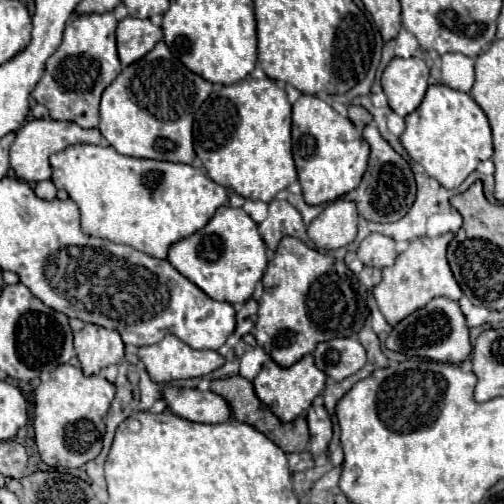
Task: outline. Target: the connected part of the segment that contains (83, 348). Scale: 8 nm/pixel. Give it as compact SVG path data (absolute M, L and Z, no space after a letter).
M90 323L74 333L74 349L86 375L100 373L104 367L124 359L124 343L118 333Z

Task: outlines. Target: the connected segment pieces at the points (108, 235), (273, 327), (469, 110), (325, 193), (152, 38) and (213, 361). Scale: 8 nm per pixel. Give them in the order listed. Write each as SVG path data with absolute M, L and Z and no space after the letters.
M90 143L68 145L66 149L50 157L50 167L56 189L64 189L70 195L70 199L80 207L82 231L86 235L108 239L112 243L124 243L158 259L166 259L170 245L202 229L212 219L216 209L228 201L226 189L214 183L198 167L186 163L126 157L120 155L112 145L90 145Z
M284 237L280 241L274 259L266 267L262 285L264 285L264 293L260 297L254 337L258 341L258 347L262 347L280 367L290 367L296 361L300 361L304 355L314 353L318 343L336 337L356 337L370 313L366 307L368 293L364 287L360 289L358 279L344 265L344 261L338 261L326 253L310 249L296 237Z
M446 85L428 87L420 107L406 115L406 131L400 135L400 143L408 155L446 189L456 189L480 161L492 157L492 133L484 111L468 93Z
M318 94L302 95L294 103L290 103L292 155L298 169L298 181L304 191L304 201L308 205L320 205L326 201L334 201L356 189L366 171L370 147L362 139L362 135L358 135L352 121L338 115L326 101L318 99Z
M136 17L122 19L116 29L120 63L130 65L142 59L160 39L162 29L156 27L150 19L136 19Z
M166 335L160 343L140 347L138 357L156 383L202 377L224 365L224 357L216 351L196 351L176 335Z

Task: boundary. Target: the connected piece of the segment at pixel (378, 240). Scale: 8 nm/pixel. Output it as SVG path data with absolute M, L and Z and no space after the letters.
M370 233L358 247L358 259L364 265L372 265L372 267L388 267L396 261L398 253L396 253L396 245L394 239L382 235L382 233Z

